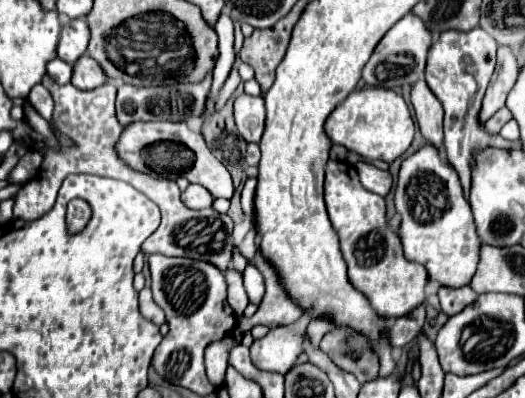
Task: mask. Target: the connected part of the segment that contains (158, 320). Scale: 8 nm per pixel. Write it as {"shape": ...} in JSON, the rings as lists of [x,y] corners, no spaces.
{"shape":[[[144,287],[144,289],[140,291],[140,313],[142,313],[144,319],[152,321],[152,323],[158,325],[158,327],[166,321],[164,311],[154,303],[154,299],[152,299],[152,291],[150,291],[148,287]]]}

